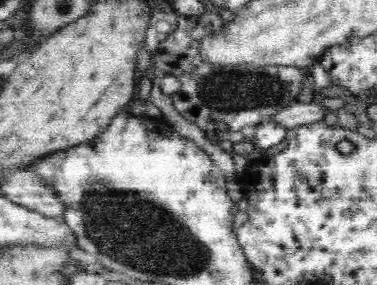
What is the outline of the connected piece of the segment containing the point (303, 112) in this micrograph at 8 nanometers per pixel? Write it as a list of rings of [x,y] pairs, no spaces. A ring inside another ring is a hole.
[[[328,97],[311,102],[298,101],[297,103],[290,103],[288,107],[282,107],[272,118],[266,119],[261,124],[254,125],[250,129],[244,130],[245,141],[251,142],[253,140],[254,130],[258,126],[277,125],[291,129],[305,124],[324,121],[323,118],[327,109],[334,111],[346,105],[347,102],[345,99]]]

